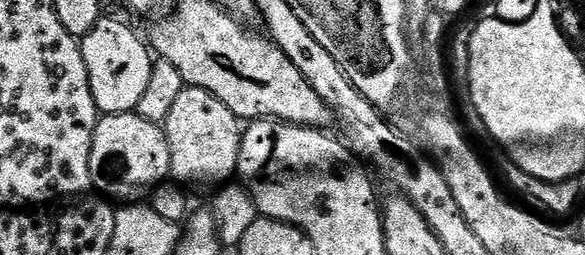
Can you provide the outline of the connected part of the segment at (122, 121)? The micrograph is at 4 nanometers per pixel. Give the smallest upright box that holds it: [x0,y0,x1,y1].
[90,111,171,199]

